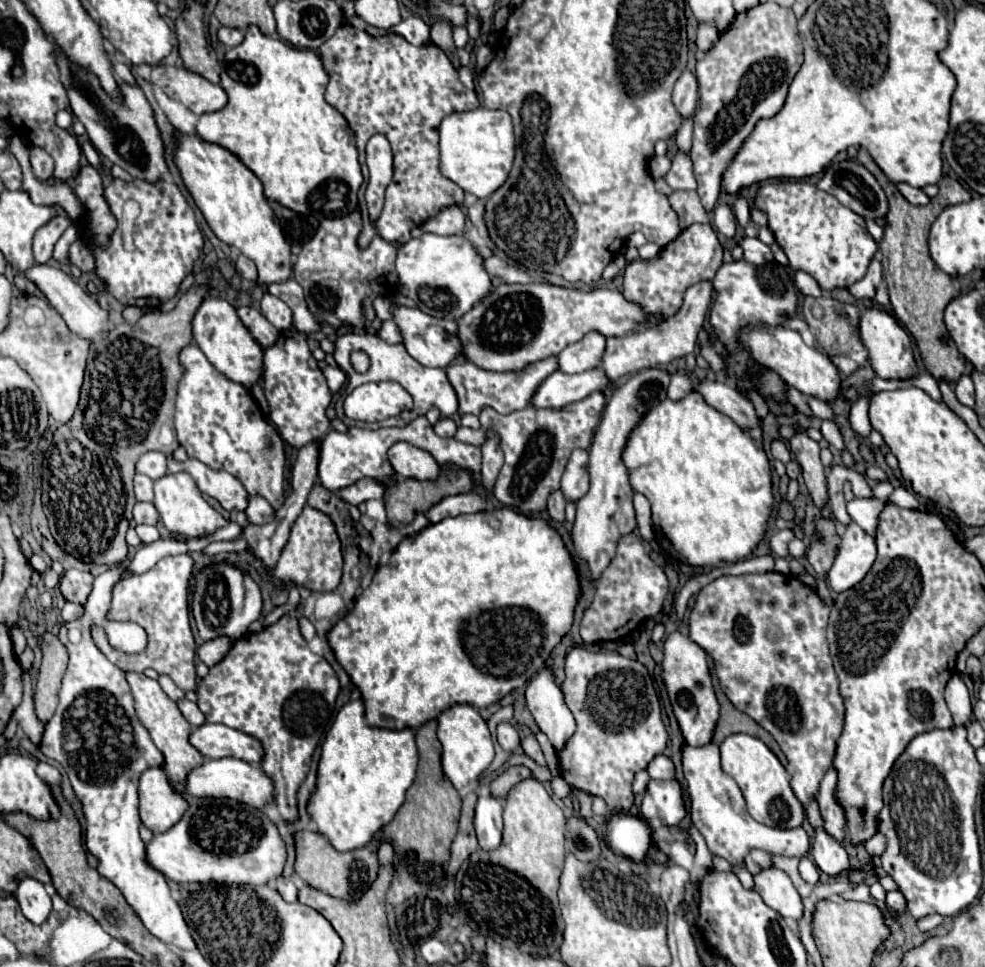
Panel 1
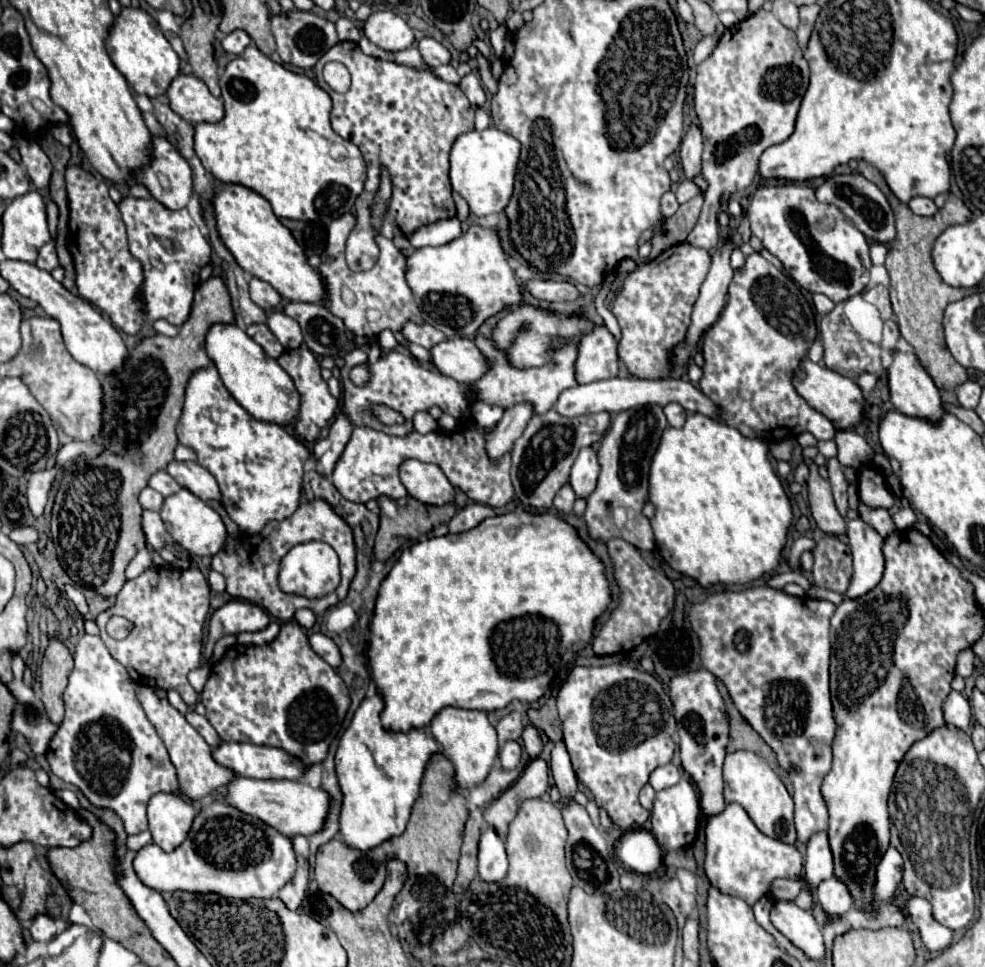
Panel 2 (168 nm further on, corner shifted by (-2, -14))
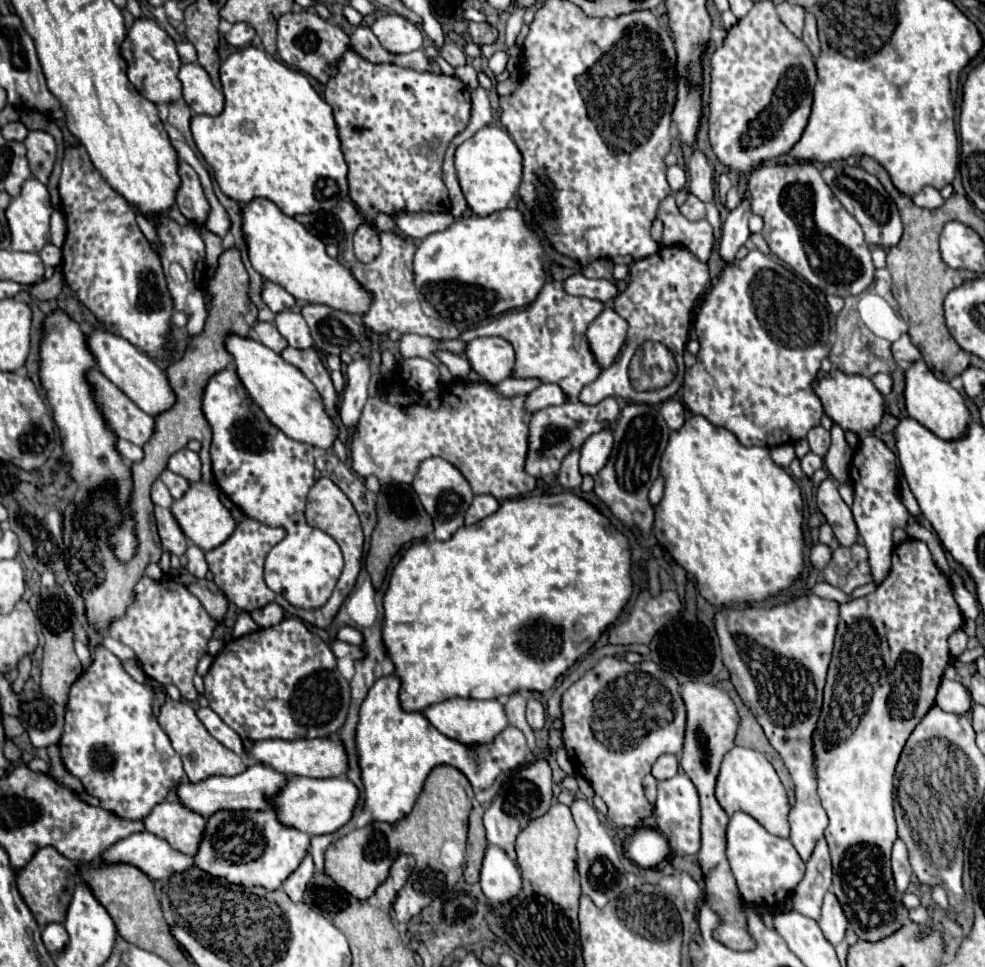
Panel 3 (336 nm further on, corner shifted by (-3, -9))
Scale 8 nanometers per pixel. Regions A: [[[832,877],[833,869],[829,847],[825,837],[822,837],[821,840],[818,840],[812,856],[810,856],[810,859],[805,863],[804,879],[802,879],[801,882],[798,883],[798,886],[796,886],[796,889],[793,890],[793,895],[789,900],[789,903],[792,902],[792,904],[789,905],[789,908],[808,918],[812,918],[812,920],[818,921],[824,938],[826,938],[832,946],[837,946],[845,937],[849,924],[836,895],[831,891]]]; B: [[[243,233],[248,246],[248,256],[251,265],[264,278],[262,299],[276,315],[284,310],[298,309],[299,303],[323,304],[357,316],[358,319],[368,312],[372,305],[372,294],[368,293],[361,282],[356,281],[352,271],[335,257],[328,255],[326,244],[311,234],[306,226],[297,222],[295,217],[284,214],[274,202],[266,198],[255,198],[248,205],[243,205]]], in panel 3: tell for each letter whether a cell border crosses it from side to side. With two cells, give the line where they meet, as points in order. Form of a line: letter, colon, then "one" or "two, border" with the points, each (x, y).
A: two, border (830, 891), (824, 895), (819, 921)
B: two, border (264, 280), (268, 279), (278, 283), (299, 302)

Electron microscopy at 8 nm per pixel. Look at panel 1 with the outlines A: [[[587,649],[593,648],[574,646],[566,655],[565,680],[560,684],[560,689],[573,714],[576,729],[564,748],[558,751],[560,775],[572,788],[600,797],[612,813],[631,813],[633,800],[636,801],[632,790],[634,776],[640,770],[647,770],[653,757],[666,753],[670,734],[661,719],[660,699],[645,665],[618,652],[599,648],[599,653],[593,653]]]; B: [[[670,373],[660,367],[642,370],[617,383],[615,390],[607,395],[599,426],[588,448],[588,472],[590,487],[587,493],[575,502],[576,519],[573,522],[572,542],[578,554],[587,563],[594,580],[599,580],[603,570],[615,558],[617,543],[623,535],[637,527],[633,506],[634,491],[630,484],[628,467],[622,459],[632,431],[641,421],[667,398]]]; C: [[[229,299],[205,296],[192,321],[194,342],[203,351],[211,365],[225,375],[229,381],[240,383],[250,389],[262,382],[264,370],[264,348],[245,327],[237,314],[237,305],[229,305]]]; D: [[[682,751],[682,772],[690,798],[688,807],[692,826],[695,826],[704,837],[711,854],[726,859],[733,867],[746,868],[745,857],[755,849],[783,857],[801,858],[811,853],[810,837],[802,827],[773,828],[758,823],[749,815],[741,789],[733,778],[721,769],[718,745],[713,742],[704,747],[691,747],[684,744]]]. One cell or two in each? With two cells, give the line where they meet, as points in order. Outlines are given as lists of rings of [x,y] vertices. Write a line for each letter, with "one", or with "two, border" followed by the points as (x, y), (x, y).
A: one
B: one
C: one
D: one

